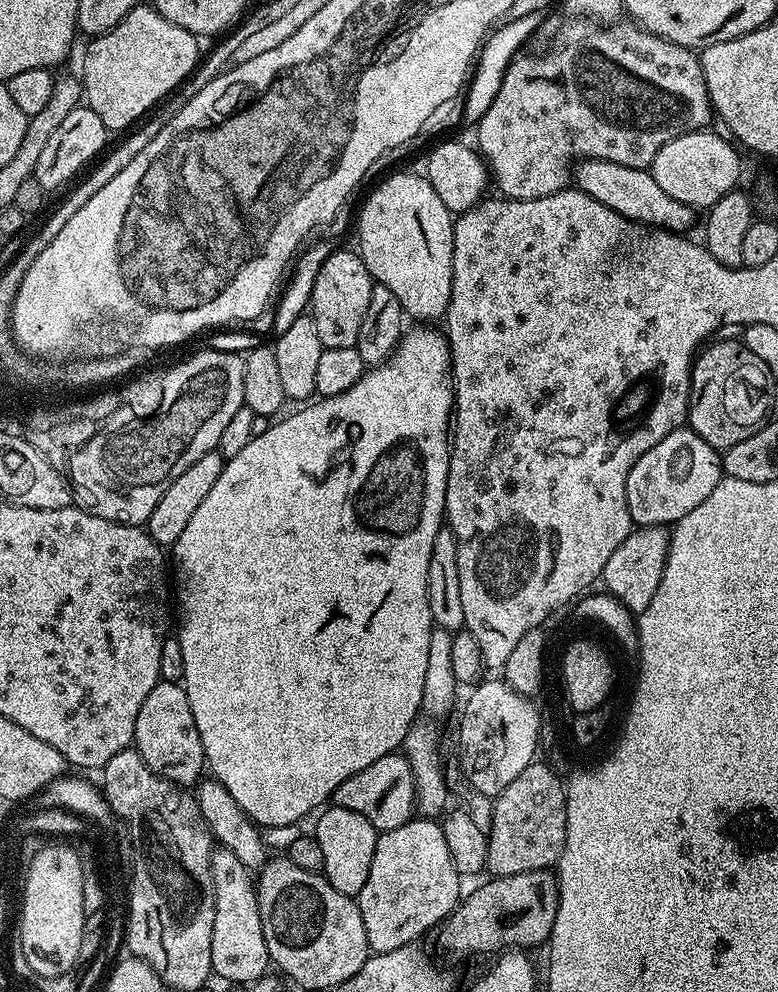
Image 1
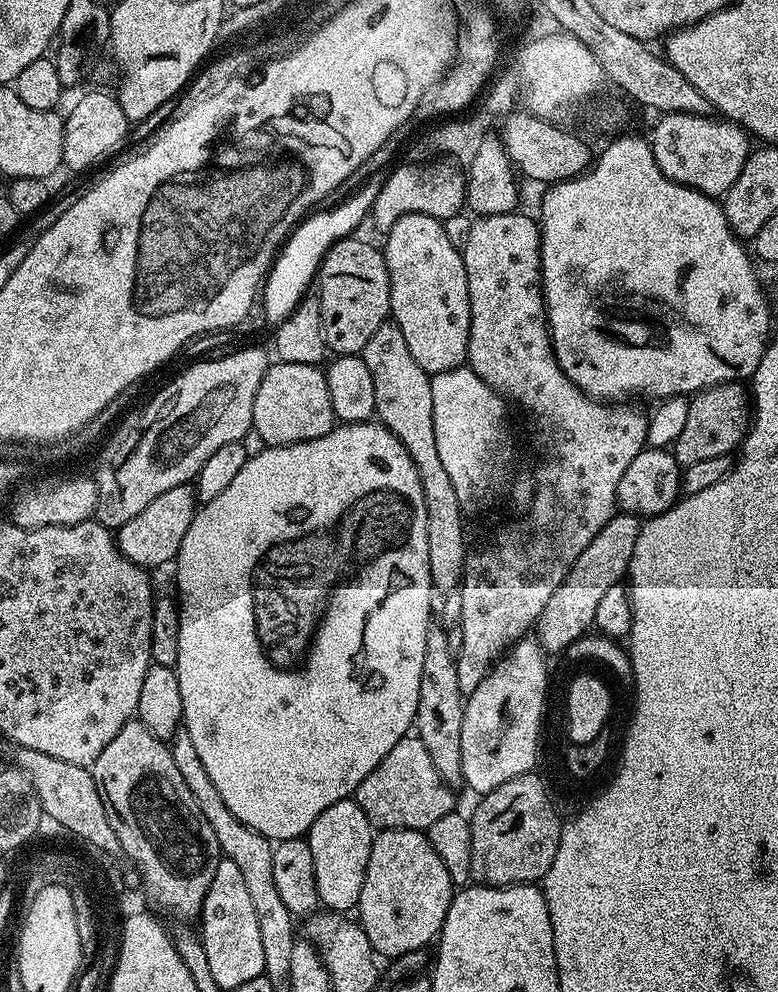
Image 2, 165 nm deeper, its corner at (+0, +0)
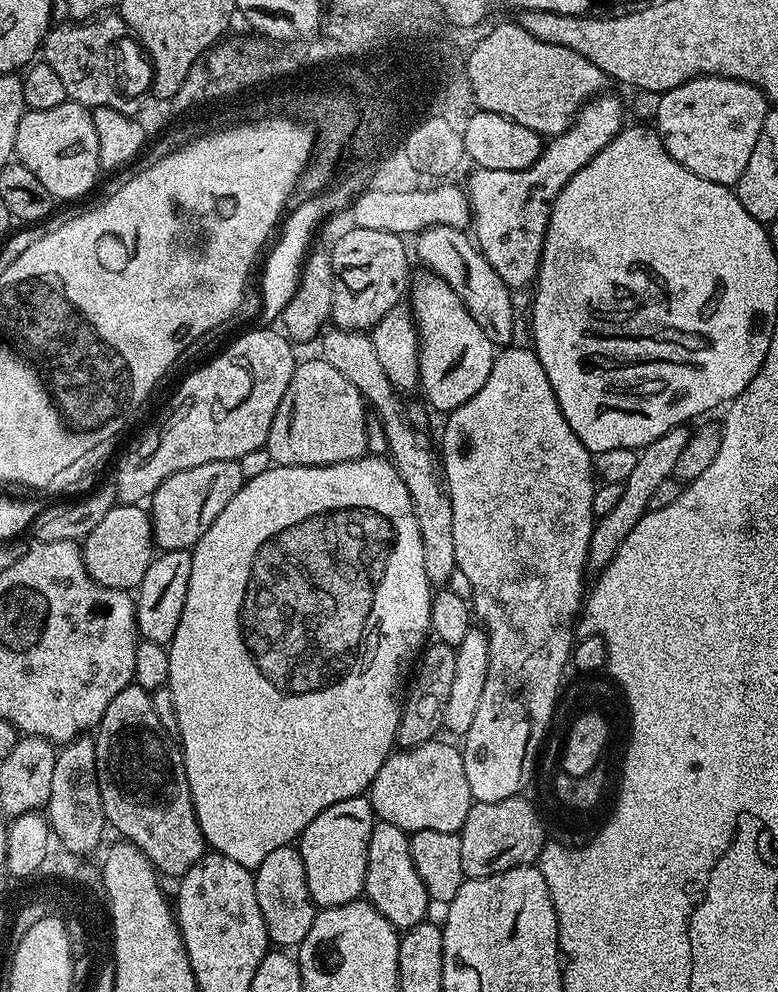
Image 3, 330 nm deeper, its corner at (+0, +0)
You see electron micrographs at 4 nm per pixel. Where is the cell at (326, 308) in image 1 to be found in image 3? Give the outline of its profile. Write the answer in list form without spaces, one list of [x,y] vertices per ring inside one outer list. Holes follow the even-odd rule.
[[[355,226],[349,227],[349,232],[344,232],[336,240],[336,245],[330,248],[332,253],[332,273],[334,274],[334,302],[332,303],[332,315],[330,317],[331,323],[335,325],[337,329],[344,329],[346,331],[354,332],[364,332],[365,330],[370,330],[374,325],[376,325],[386,313],[388,313],[391,308],[397,307],[401,303],[400,300],[405,299],[406,293],[410,288],[410,275],[408,276],[408,256],[410,260],[410,252],[404,249],[404,244],[399,235],[395,232],[387,232],[386,230],[362,230]]]

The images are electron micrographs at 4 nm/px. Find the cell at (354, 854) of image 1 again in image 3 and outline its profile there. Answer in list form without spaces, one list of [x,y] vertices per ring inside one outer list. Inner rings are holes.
[[[367,795],[355,796],[322,810],[300,835],[298,847],[306,866],[306,886],[317,909],[342,906],[364,896],[366,854],[373,823],[372,803]]]

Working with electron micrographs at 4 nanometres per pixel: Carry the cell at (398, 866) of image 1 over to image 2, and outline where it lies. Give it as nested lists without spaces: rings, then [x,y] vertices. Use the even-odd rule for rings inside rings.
[[[386,828],[373,835],[370,862],[366,862],[366,878],[362,882],[358,905],[358,923],[377,957],[395,958],[427,949],[427,944],[431,940],[433,943],[440,935],[440,927],[444,924],[446,910],[450,910],[453,895],[454,885],[450,874],[446,874],[442,858],[438,858],[434,846],[430,846],[423,831],[415,828]]]

